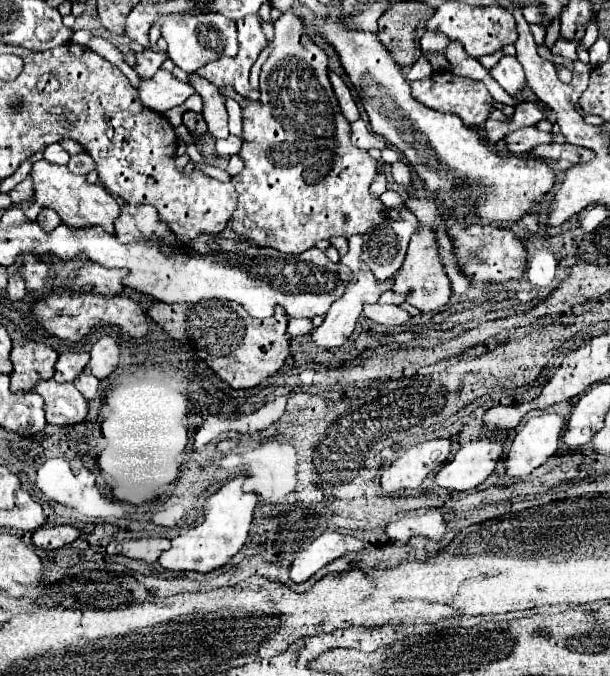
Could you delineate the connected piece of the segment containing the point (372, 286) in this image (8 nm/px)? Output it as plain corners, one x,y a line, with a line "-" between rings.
360,234
353,235
348,239
348,256
342,256
342,258
340,258
340,264
346,264
346,266
350,268
352,280
348,282
346,292
342,294
342,298
336,300
336,302
332,304
332,308
328,310
328,314
324,316
324,322
312,332
312,340
314,340
316,346
322,346
322,348
342,346
342,344
348,340
348,336
352,334
352,330
354,330
354,326
356,326
356,322
358,322
358,318
360,318
360,314
362,314
364,302
378,302
380,294
386,292
386,290
390,290
390,288
394,286
394,278
386,278
384,282
378,282
378,280
374,278
374,274
370,272
370,268
360,260
363,244
364,240

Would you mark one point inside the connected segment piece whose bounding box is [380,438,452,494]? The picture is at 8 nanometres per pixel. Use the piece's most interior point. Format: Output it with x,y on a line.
419,461

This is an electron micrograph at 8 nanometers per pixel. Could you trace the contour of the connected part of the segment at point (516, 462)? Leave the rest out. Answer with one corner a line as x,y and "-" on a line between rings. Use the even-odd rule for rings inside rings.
554,412
528,418
524,428
516,432
512,448
506,456
506,474
522,478
542,466
558,450
562,428
564,418

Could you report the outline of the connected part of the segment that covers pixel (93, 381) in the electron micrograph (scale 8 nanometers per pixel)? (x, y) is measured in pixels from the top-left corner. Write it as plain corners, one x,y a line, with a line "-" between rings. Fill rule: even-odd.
82,372
76,380
74,380
74,386
82,392
82,396
84,398
88,398
88,400
92,400
94,396
96,396
96,388
98,388
98,378
94,378
92,374
88,374
88,372

